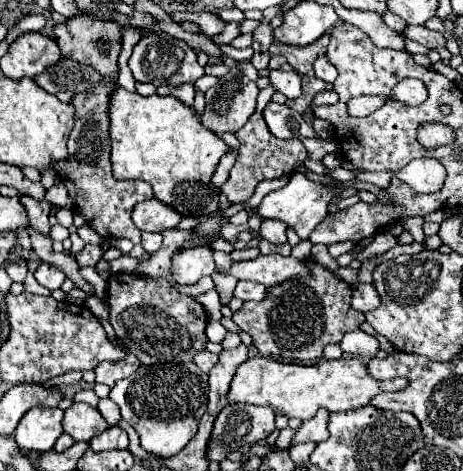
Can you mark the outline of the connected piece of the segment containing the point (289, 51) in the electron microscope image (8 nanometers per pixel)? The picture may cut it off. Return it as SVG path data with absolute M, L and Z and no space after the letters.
M321 36L321 40L317 40L317 44L309 44L305 48L289 48L287 44L281 46L279 42L273 42L269 48L269 54L283 54L295 72L299 72L301 76L311 76L313 62L317 56L325 54L327 44L329 44L329 36Z

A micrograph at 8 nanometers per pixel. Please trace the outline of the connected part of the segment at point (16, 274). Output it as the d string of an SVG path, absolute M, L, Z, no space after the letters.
M25 260L11 262L11 264L7 266L7 274L11 276L11 280L15 280L15 282L23 282L25 276L27 276L27 262L25 262Z

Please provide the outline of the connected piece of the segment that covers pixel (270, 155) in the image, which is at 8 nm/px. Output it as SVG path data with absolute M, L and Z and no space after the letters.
M253 114L235 136L239 140L239 156L235 160L235 166L231 168L229 180L220 189L221 193L233 204L245 202L253 196L255 186L261 180L287 176L287 174L293 172L293 168L297 164L301 164L307 158L307 150L305 150L305 146L301 144L299 138L289 138L289 140L275 138L269 132L261 114Z

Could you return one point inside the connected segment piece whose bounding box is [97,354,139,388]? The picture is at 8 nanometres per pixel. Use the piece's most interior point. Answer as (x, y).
(109, 372)

